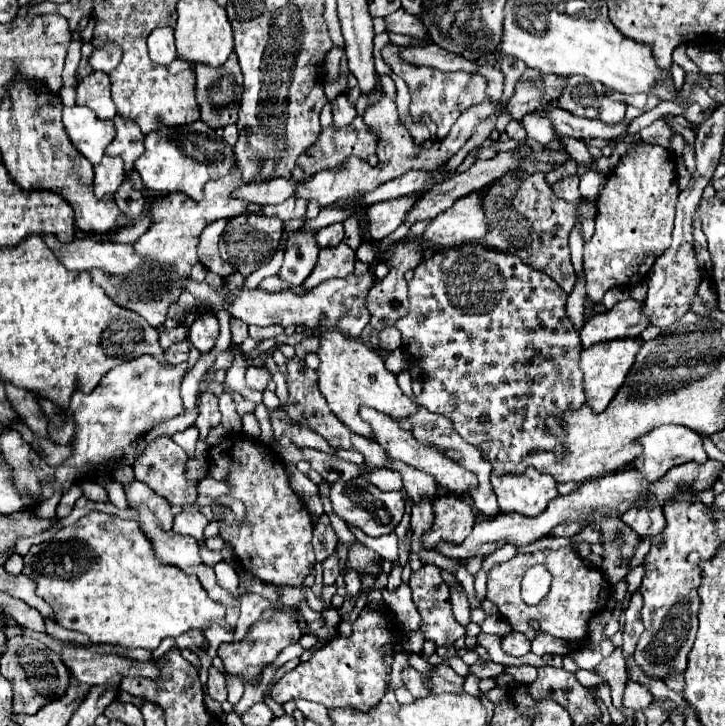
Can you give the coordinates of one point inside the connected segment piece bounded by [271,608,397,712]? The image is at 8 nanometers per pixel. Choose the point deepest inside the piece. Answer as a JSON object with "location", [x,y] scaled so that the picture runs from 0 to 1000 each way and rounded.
{"location":[481,924]}

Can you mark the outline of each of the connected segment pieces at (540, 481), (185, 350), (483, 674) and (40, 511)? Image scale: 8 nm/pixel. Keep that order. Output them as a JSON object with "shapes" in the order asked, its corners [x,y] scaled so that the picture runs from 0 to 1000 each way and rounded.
{"shapes":[[[[735,645],[719,656],[680,656],[677,667],[691,705],[741,711],[754,700],[754,691],[768,683],[766,661]]],[[[252,468],[252,471],[239,474],[236,479],[230,479],[230,482],[228,482],[228,493],[230,493],[239,504],[258,499],[258,493],[261,493],[261,471],[258,471],[258,468]]],[[[672,909],[672,912],[658,912],[658,915],[652,915],[652,917],[647,920],[647,926],[658,928],[661,934],[686,934],[686,931],[694,926],[694,917]]],[[[77,678],[68,689],[62,689],[46,705],[52,713],[73,713],[77,709],[77,698],[88,678]]]]}

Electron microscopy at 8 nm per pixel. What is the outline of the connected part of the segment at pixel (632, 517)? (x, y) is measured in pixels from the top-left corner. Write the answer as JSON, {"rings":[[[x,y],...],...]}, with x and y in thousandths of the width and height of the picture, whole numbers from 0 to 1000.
{"rings":[[[895,689],[890,697],[873,697],[857,711],[857,716],[870,725],[884,741],[901,741],[917,730],[914,700],[903,689]]]}

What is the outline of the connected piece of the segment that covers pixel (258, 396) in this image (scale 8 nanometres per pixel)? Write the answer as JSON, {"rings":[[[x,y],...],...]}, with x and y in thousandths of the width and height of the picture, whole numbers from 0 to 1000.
{"rings":[[[324,482],[321,490],[321,504],[313,510],[309,525],[310,530],[352,556],[361,555],[361,540],[345,536],[339,529],[338,515],[342,501],[337,496],[337,489]]]}

